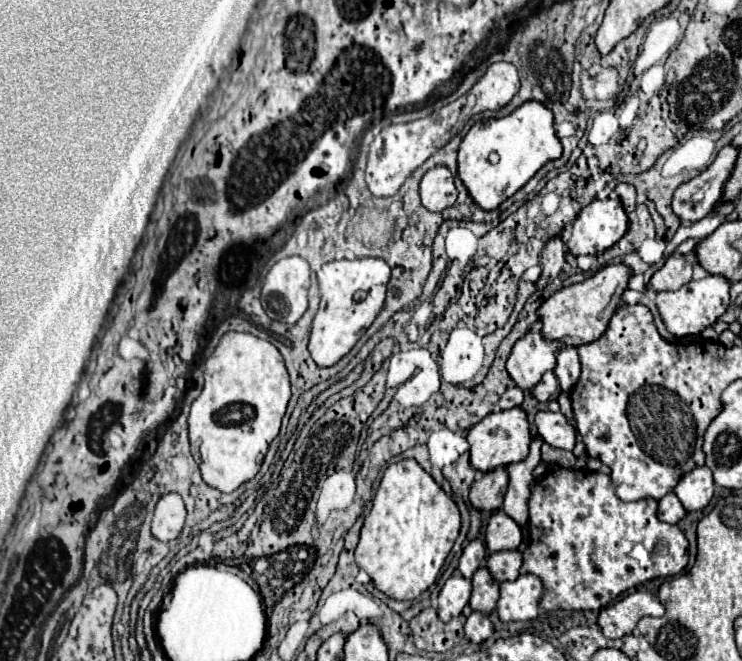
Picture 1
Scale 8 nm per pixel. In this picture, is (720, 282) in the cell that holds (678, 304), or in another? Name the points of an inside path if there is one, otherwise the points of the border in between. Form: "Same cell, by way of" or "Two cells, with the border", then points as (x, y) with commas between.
Same cell, by way of (691, 302), (698, 292)

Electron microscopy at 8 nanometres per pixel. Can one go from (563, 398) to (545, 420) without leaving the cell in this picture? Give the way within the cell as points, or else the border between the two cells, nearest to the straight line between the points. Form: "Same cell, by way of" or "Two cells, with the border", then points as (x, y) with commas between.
Two cells, with the border (560, 412), (563, 415), (565, 415), (567, 421), (569, 421), (570, 424), (576, 428)

